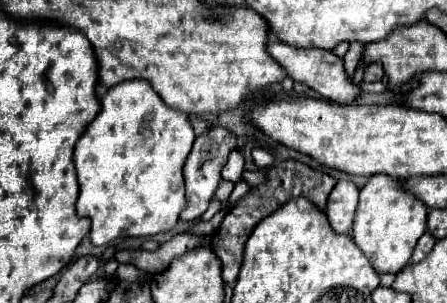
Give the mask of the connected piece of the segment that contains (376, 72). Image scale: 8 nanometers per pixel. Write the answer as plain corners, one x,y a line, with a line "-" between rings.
372,63
364,69
364,81
370,83
370,81
380,81
384,77
384,69
380,63

